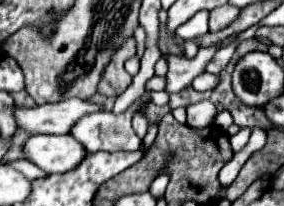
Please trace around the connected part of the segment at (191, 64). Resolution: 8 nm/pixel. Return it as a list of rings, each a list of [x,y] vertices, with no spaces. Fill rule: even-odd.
[[[239,33],[227,37],[221,45],[211,45],[211,47],[205,47],[205,49],[199,49],[197,57],[193,59],[187,59],[187,57],[179,57],[179,55],[173,55],[173,53],[165,53],[165,59],[167,59],[167,93],[175,93],[175,91],[183,91],[185,87],[191,85],[191,81],[205,71],[207,63],[213,59],[213,55],[223,49],[225,45],[233,43],[235,39],[239,37]]]

